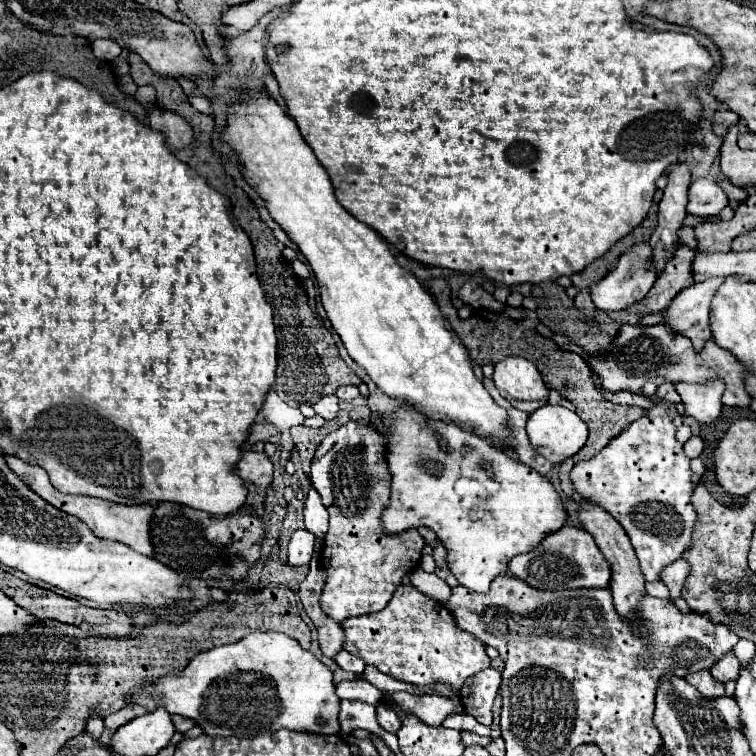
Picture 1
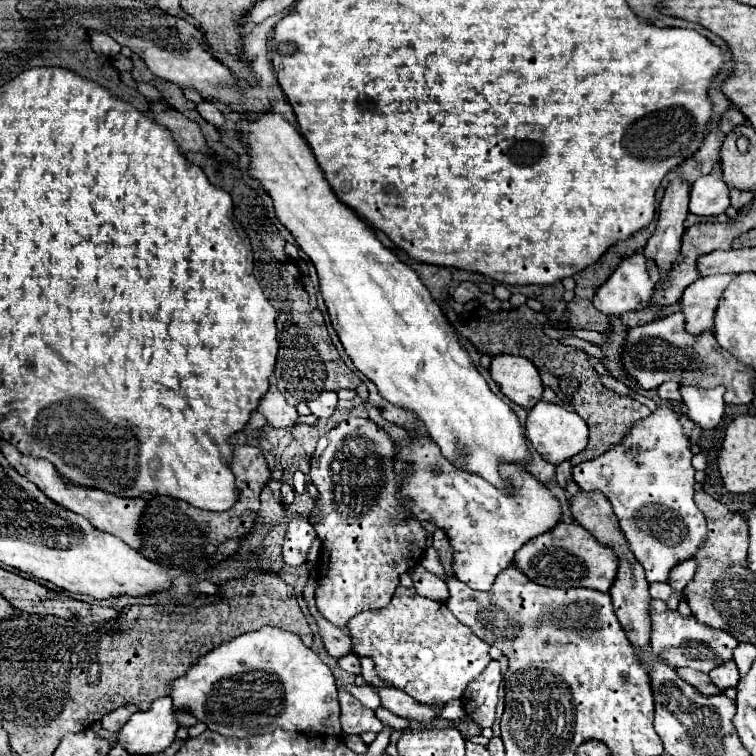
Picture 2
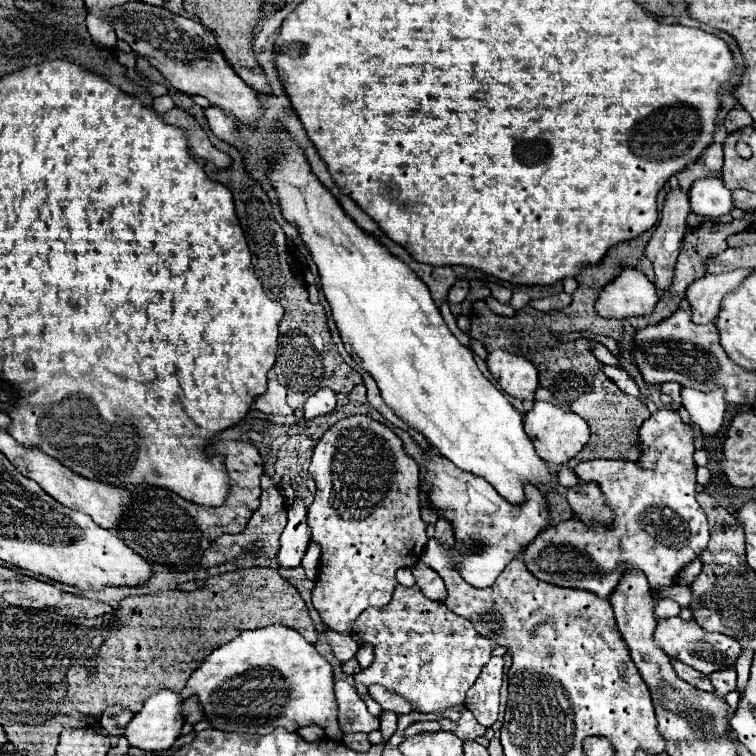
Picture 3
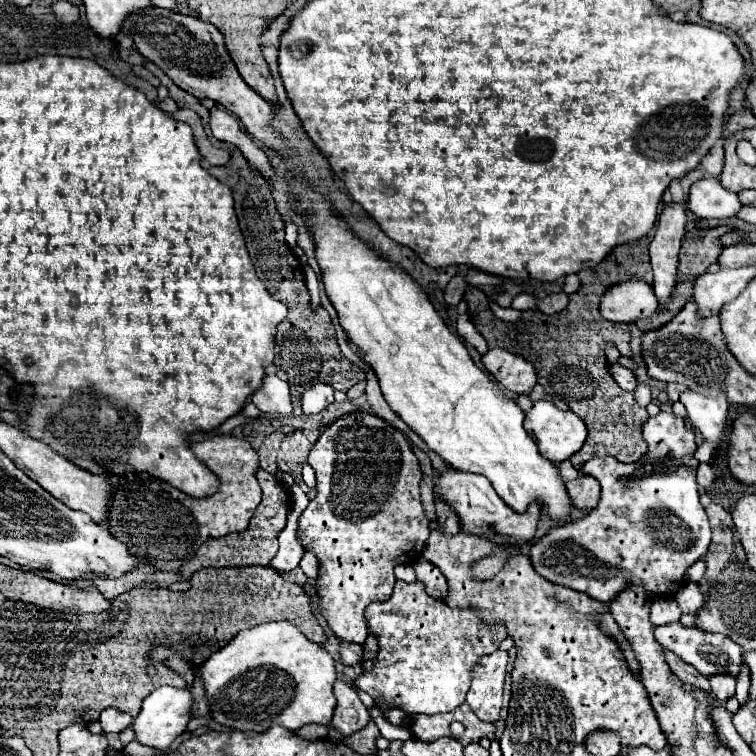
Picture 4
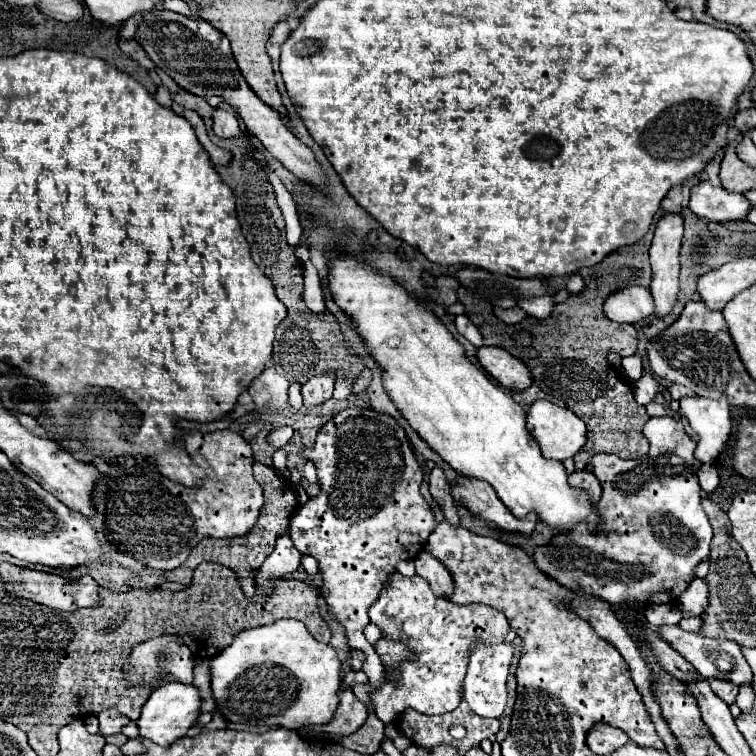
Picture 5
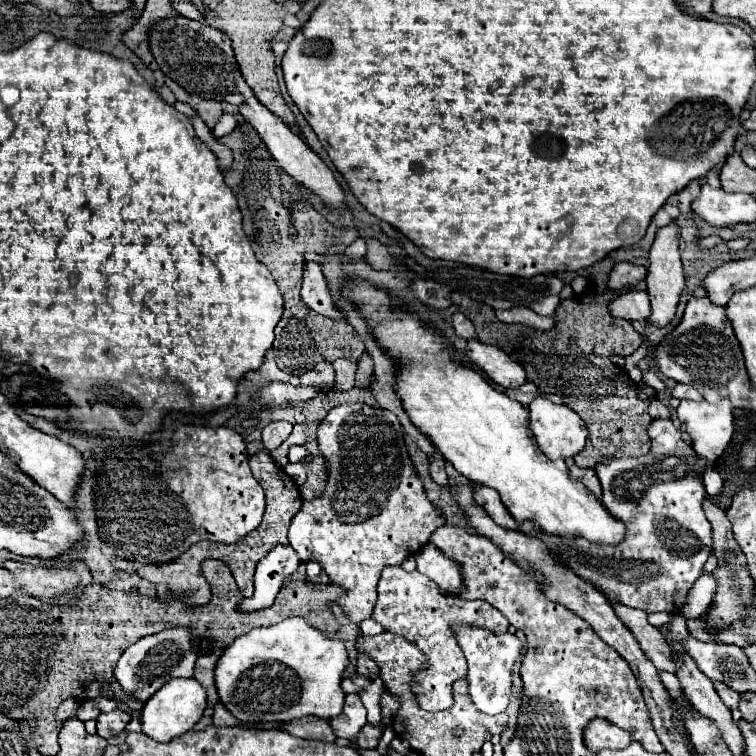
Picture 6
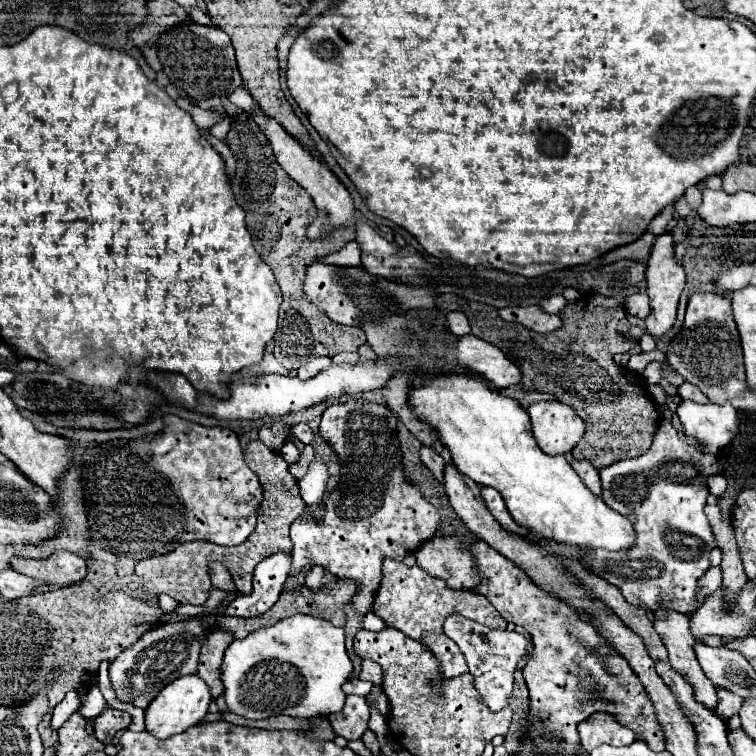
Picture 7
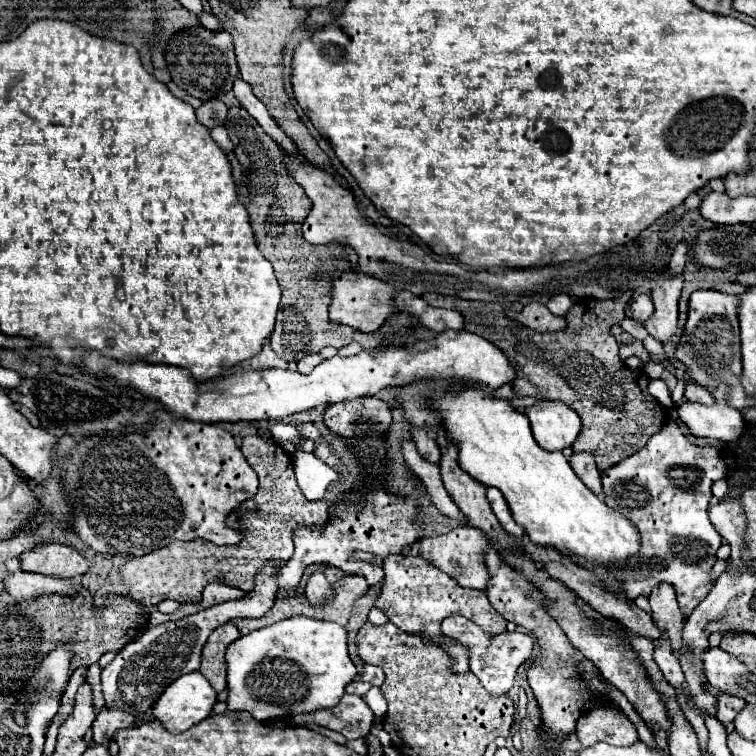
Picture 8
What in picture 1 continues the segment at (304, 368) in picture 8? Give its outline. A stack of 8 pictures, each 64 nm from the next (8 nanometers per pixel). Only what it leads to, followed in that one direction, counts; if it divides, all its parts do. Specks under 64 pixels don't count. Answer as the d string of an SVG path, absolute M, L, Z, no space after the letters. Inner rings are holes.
M324 396L324 400L314 404L314 410L324 420L334 420L338 416L338 398L336 396Z

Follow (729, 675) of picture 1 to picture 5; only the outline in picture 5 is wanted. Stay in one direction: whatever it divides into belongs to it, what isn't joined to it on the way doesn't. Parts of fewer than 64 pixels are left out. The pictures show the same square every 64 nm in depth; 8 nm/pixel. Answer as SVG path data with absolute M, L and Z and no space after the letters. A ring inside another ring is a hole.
M710 678L708 680L712 684L712 690L716 692L716 696L720 696L726 704L732 704L736 700L738 694L738 686L730 684L730 680L720 680L720 678Z

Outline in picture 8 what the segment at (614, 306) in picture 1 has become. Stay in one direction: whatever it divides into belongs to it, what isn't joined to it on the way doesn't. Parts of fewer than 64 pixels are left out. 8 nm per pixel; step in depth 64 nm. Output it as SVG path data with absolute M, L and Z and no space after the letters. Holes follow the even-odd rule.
M640 294L638 298L634 298L632 304L630 304L630 312L632 312L634 320L646 322L650 318L650 314L654 312L654 304L652 304L650 296L648 294Z

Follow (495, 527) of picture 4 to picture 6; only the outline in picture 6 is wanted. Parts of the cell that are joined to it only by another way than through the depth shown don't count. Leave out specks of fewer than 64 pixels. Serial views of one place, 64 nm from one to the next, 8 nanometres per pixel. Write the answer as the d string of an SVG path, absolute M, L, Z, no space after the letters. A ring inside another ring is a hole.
M474 484L474 502L478 506L484 506L484 510L488 512L488 516L496 524L500 524L502 528L506 528L506 530L520 530L524 534L528 534L528 532L534 530L534 524L532 522L522 522L522 524L516 522L512 518L512 514L506 510L506 506L502 504L498 492L492 490L492 488L488 488L488 486L476 486Z

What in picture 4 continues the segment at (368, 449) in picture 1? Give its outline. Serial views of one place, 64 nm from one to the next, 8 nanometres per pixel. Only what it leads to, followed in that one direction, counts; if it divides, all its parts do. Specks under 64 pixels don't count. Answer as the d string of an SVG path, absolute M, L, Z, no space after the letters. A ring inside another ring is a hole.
M354 412L354 414L342 416L336 422L332 422L322 432L322 436L318 438L318 442L314 444L314 448L310 452L310 458L308 458L308 464L316 472L318 486L316 486L316 498L310 500L308 508L300 516L298 538L300 538L300 542L304 544L306 550L312 550L318 556L319 577L316 592L319 598L320 614L326 618L328 626L332 628L332 632L340 640L348 640L348 642L356 642L356 644L364 646L366 636L368 636L368 628L366 628L366 620L364 620L364 608L368 604L372 604L372 602L384 602L384 600L390 598L392 588L394 588L394 582L396 582L394 568L398 564L414 564L422 556L424 544L426 544L426 540L430 536L430 528L428 528L430 522L424 518L424 510L422 510L422 502L420 502L420 478L422 478L422 472L420 472L420 466L418 466L418 460L416 460L414 452L410 450L410 444L406 440L406 436L400 430L396 430L394 426L390 426L386 420L382 420L378 416L372 416L372 414L366 414L366 412Z

